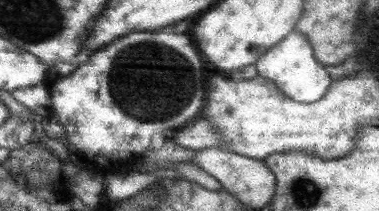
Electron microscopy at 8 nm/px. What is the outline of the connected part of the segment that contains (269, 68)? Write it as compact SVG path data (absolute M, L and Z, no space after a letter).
M297 31L287 34L285 39L271 47L259 58L253 68L255 68L255 72L259 72L259 76L270 79L283 93L297 102L311 104L321 101L327 88L330 88L331 85L329 74L325 72L323 64L319 63L315 57L313 45L305 34Z

